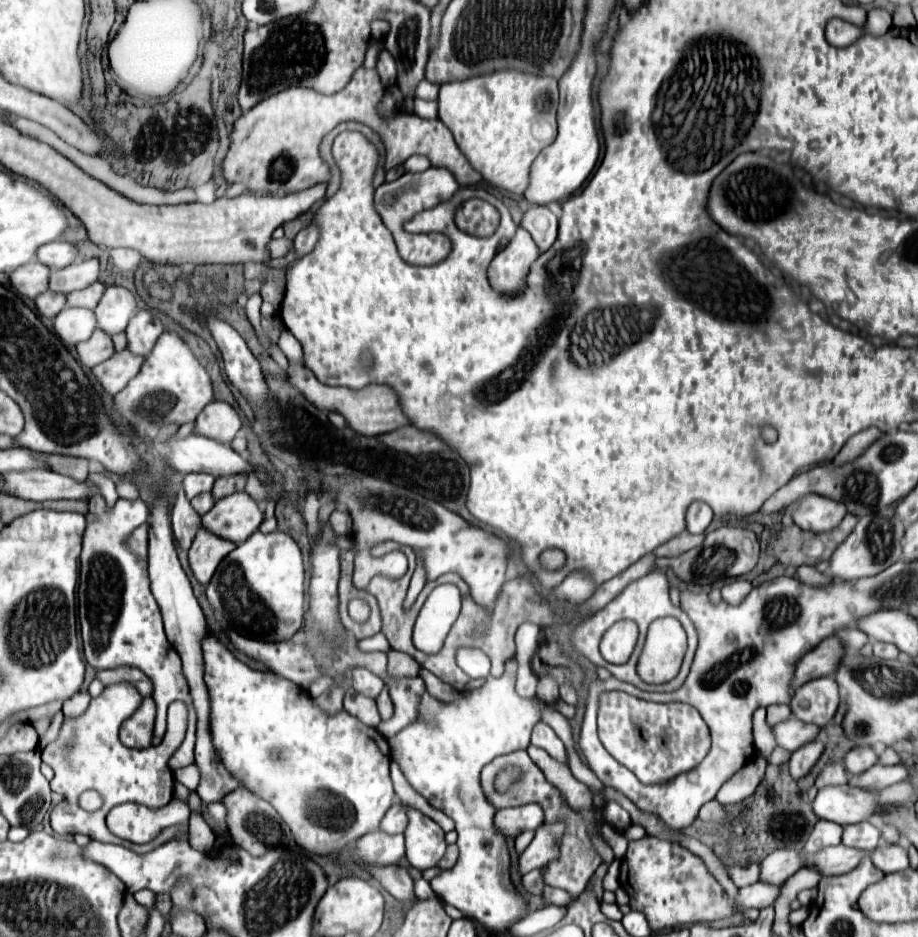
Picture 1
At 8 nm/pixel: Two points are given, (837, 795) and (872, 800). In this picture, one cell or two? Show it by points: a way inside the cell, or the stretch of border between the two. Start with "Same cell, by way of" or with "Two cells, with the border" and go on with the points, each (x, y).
Same cell, by way of (865, 806)

